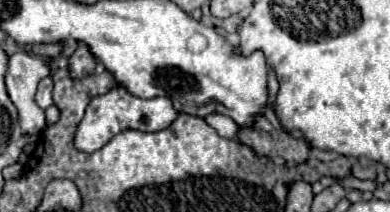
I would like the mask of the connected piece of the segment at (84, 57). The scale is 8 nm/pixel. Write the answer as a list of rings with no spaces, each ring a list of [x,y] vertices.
[[[79,44],[79,48],[75,50],[75,54],[69,58],[69,68],[71,68],[71,76],[75,78],[83,78],[87,74],[91,74],[97,66],[97,60],[93,56],[93,52],[89,50],[89,46]]]

